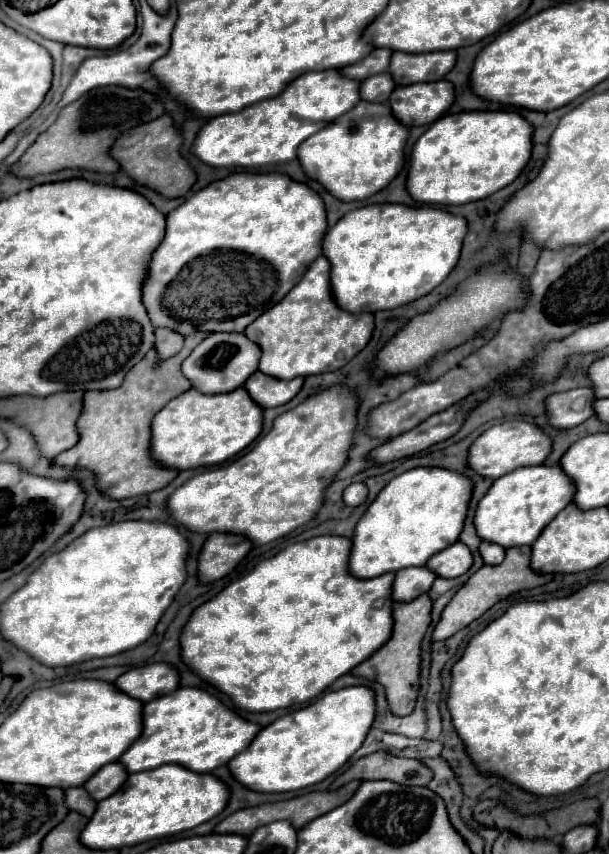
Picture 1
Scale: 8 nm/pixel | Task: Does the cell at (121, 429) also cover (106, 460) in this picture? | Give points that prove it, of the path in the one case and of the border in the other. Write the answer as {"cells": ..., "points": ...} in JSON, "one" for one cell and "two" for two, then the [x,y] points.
{"cells":"one","points":[[112,445]]}

